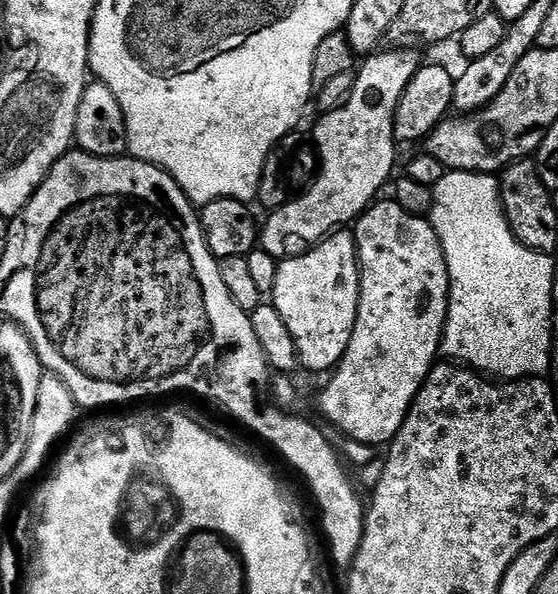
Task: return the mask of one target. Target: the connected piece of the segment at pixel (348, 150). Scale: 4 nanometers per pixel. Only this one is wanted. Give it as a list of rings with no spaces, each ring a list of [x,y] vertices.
[[[376,51],[368,55],[367,60],[358,65],[355,85],[339,107],[332,112],[320,115],[315,124],[315,136],[313,143],[319,154],[319,167],[317,175],[301,194],[293,202],[274,209],[267,221],[261,224],[261,246],[270,256],[283,258],[288,255],[286,244],[290,240],[304,240],[304,245],[314,246],[325,236],[342,229],[359,219],[373,201],[380,195],[383,183],[392,179],[391,171],[395,168],[395,111],[399,105],[401,94],[405,86],[413,78],[413,74],[421,66],[421,59],[415,52],[383,52]]]

